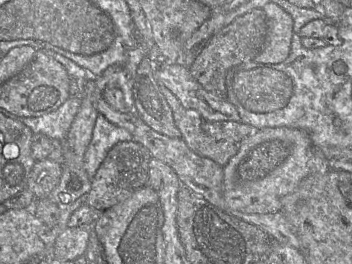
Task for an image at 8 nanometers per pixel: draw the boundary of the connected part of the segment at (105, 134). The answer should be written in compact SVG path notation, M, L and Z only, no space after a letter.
M99 113L92 132L91 141L84 154L84 166L92 179L103 162L107 152L117 143L130 141L132 134L125 128L111 123Z

